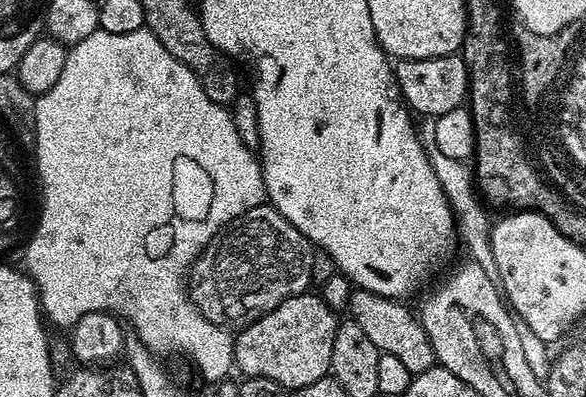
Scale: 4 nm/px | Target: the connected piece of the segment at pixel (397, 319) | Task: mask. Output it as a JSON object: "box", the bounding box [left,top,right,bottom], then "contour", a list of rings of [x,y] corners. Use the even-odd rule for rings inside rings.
{"box":[348,288,436,375],"contour":[[[360,288],[354,289],[349,297],[348,315],[350,319],[359,324],[359,328],[366,333],[381,353],[396,356],[406,365],[413,375],[427,371],[436,363],[434,350],[431,348],[430,338],[421,325],[420,319],[405,306],[402,301],[381,297],[377,293],[367,292]]]}

